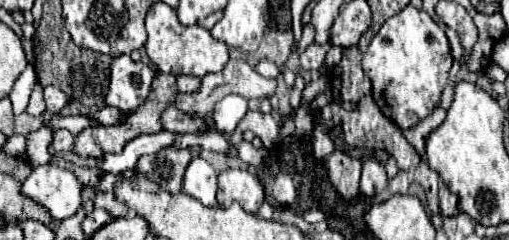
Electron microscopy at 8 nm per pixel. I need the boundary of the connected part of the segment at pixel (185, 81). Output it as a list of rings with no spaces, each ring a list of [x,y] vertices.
[[[181,75],[177,78],[177,90],[178,92],[194,92],[199,88],[201,83],[197,77],[189,77],[189,75]]]

